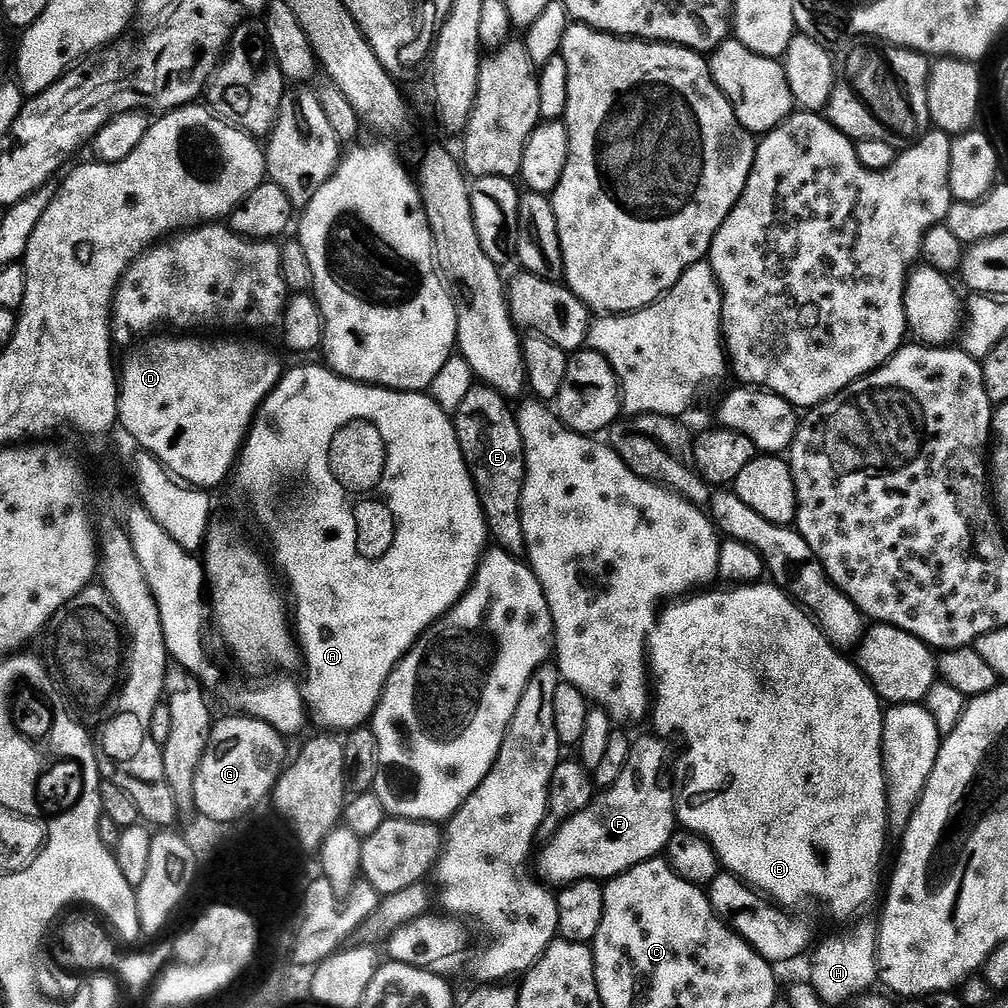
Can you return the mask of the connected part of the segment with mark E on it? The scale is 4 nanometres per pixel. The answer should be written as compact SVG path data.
M480 382L470 389L456 410L456 412L470 412L468 416L472 416L476 422L476 446L474 444L460 446L460 449L466 450L464 461L468 473L472 475L484 511L484 520L488 523L488 528L494 528L494 534L498 524L520 520L520 499L526 474L522 434L518 430L513 405L508 405L504 400L507 400L505 393L497 392L496 389Z

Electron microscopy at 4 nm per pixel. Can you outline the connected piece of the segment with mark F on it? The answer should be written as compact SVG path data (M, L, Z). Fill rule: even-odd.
M607 787L604 793L595 795L595 802L561 823L564 825L540 856L540 872L549 885L567 886L574 880L607 882L644 860L659 857L667 849L678 824L676 796L671 800L628 800L630 792L626 790L630 788L619 787L615 792Z

